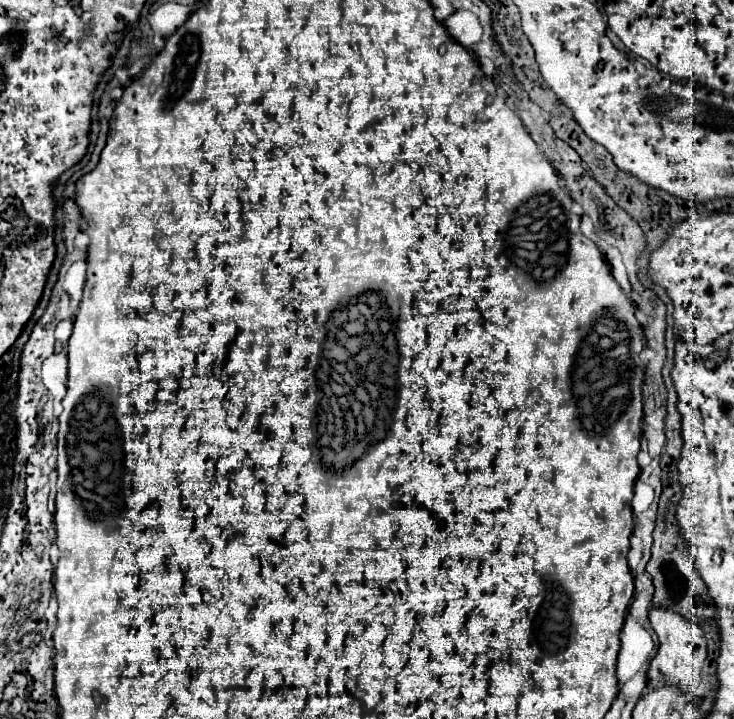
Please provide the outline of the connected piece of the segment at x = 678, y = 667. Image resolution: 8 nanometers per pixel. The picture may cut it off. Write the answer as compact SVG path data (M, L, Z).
M653 606L649 610L649 622L651 622L651 628L655 630L655 634L659 636L659 650L647 670L647 678L649 678L651 686L663 684L663 682L673 682L673 684L681 684L681 688L685 688L689 692L693 686L699 684L701 666L707 660L707 638L705 638L703 628L699 624L693 624L685 614L681 614L677 610L657 608L657 606Z

